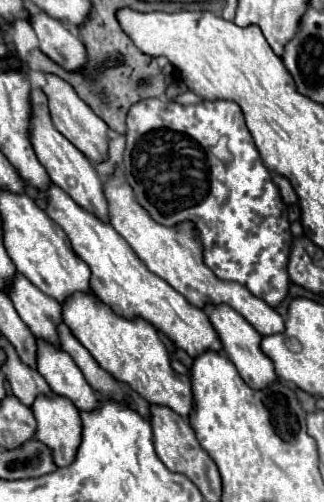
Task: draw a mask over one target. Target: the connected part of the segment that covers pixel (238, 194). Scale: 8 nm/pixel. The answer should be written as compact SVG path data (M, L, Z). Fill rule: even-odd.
M144 99L144 101L134 103L134 107L130 107L126 125L128 125L128 129L126 129L124 171L126 171L128 183L134 187L138 203L142 203L142 207L146 207L146 211L150 213L152 219L158 219L158 223L168 225L168 227L172 227L174 223L186 221L186 219L194 221L194 225L200 231L202 245L206 247L206 263L210 263L210 269L214 271L214 275L218 275L218 279L230 279L234 283L242 283L252 295L258 295L260 299L264 299L266 303L270 303L272 307L276 307L286 297L286 293L288 293L288 281L290 281L288 275L286 275L286 255L290 255L290 239L292 239L290 221L288 221L288 211L286 211L286 205L284 205L284 201L280 197L280 191L274 185L274 181L270 177L270 171L264 167L264 163L260 159L260 153L258 153L258 149L256 149L256 145L254 145L254 141L252 141L252 137L250 137L250 133L246 129L244 115L242 115L240 107L234 101L202 101L198 105L180 105L180 103L174 103L174 101ZM222 135L228 135L228 151L232 153L232 163L222 163L218 157L214 157L210 153L210 147L216 145L216 141Z

